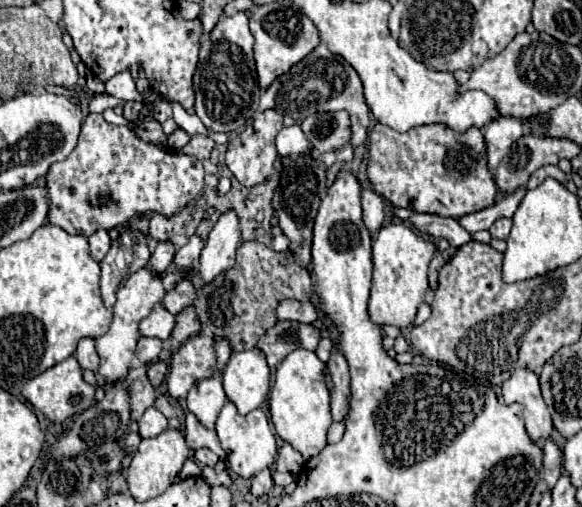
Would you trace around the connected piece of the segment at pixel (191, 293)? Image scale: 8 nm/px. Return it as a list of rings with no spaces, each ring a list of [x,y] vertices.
[[[250,241],[238,247],[236,251],[236,267],[228,273],[216,277],[216,281],[202,285],[196,289],[188,279],[180,281],[170,289],[162,305],[170,313],[180,313],[190,303],[196,305],[198,317],[214,335],[228,337],[232,341],[234,351],[246,351],[254,349],[256,341],[276,325],[276,307],[284,299],[296,299],[296,301],[310,301],[314,293],[312,277],[308,269],[296,263],[290,251],[276,253],[270,247],[264,247],[262,243]]]

